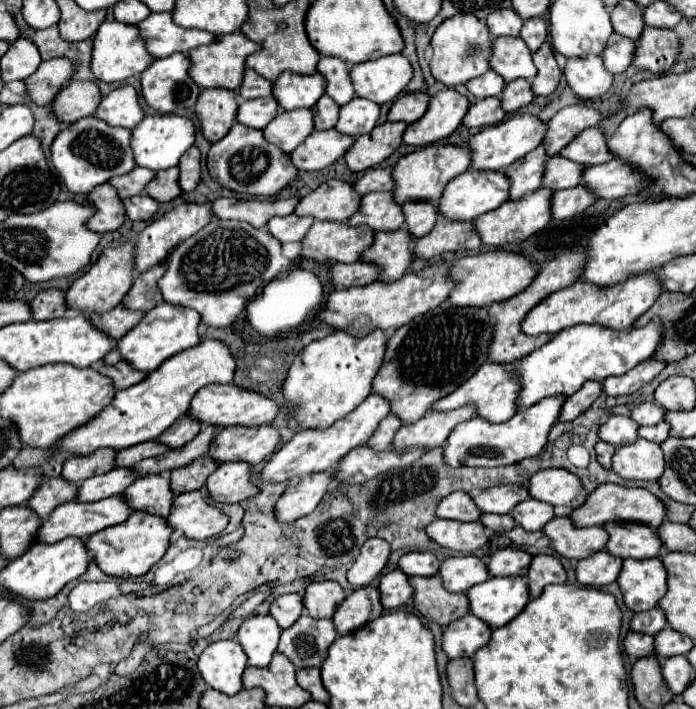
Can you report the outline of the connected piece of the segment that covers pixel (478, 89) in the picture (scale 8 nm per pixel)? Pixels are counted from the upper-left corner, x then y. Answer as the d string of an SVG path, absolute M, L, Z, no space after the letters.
M489 70L487 74L481 74L479 78L473 78L465 86L475 98L481 100L481 98L489 98L489 96L501 96L501 92L505 88L505 80L499 74L495 74L493 70Z

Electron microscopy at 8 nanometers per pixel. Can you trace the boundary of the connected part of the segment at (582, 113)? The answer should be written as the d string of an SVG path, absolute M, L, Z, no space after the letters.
M583 102L559 110L547 122L547 134L543 138L547 152L551 156L559 154L559 150L563 150L563 146L567 146L571 142L571 138L575 138L577 134L581 134L587 128L597 126L603 118L605 116L599 110L595 110L593 106L585 106Z

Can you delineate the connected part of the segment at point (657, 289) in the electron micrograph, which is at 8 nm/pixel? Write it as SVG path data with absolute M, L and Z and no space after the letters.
M635 274L635 278L629 278L627 282L621 282L619 286L611 286L611 290L599 290L597 286L587 286L587 282L575 282L569 288L557 290L549 294L545 300L541 300L523 320L521 328L525 334L537 336L537 334L557 334L563 328L575 326L575 324L603 324L615 330L631 328L633 322L657 300L663 286L659 282L659 274Z

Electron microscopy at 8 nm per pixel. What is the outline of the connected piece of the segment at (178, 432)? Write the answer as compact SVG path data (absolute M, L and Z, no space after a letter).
M185 414L159 436L159 442L167 444L169 448L181 448L189 440L193 440L199 434L199 430L201 430L201 422L191 422L191 418L187 418Z

